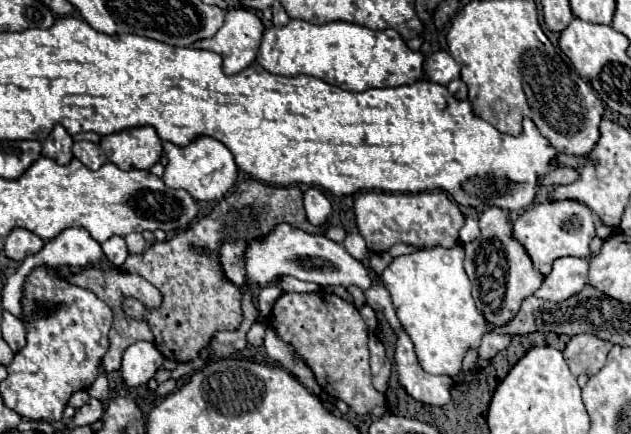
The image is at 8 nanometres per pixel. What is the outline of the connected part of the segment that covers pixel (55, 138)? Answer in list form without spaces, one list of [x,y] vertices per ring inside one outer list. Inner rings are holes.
[[[57,124],[51,130],[49,138],[43,142],[41,154],[53,158],[57,164],[69,164],[73,160],[71,146],[73,146],[73,138],[69,136],[69,132],[61,124]]]

